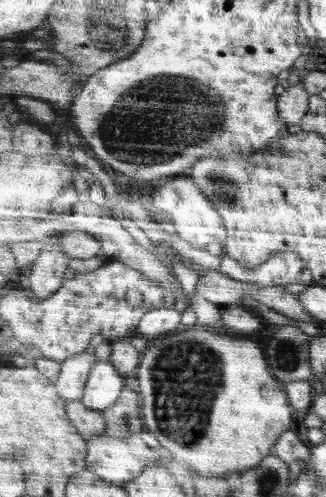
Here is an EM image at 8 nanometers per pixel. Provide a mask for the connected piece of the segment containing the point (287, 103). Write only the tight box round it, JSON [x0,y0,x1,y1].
[279,82,310,125]

